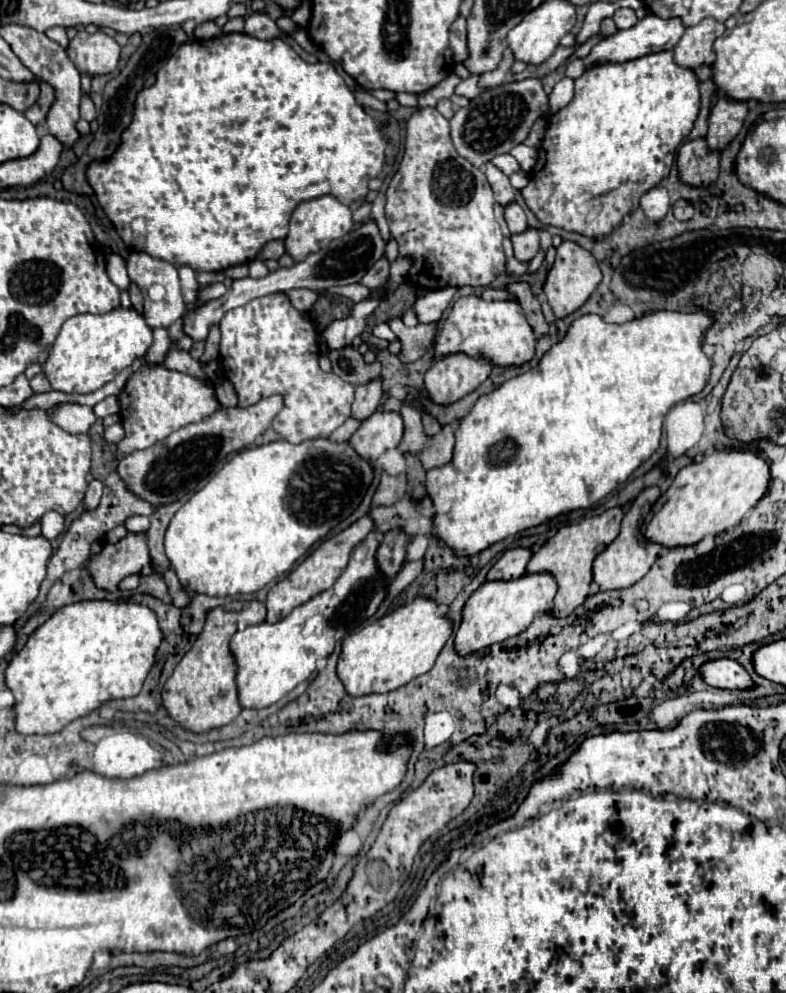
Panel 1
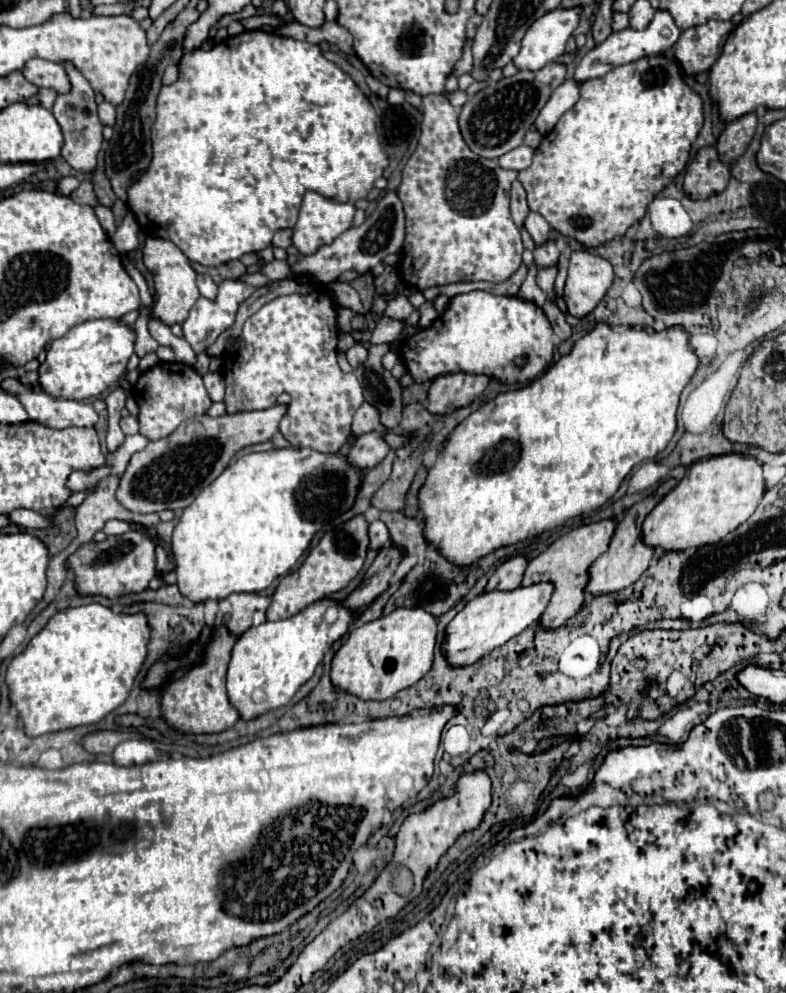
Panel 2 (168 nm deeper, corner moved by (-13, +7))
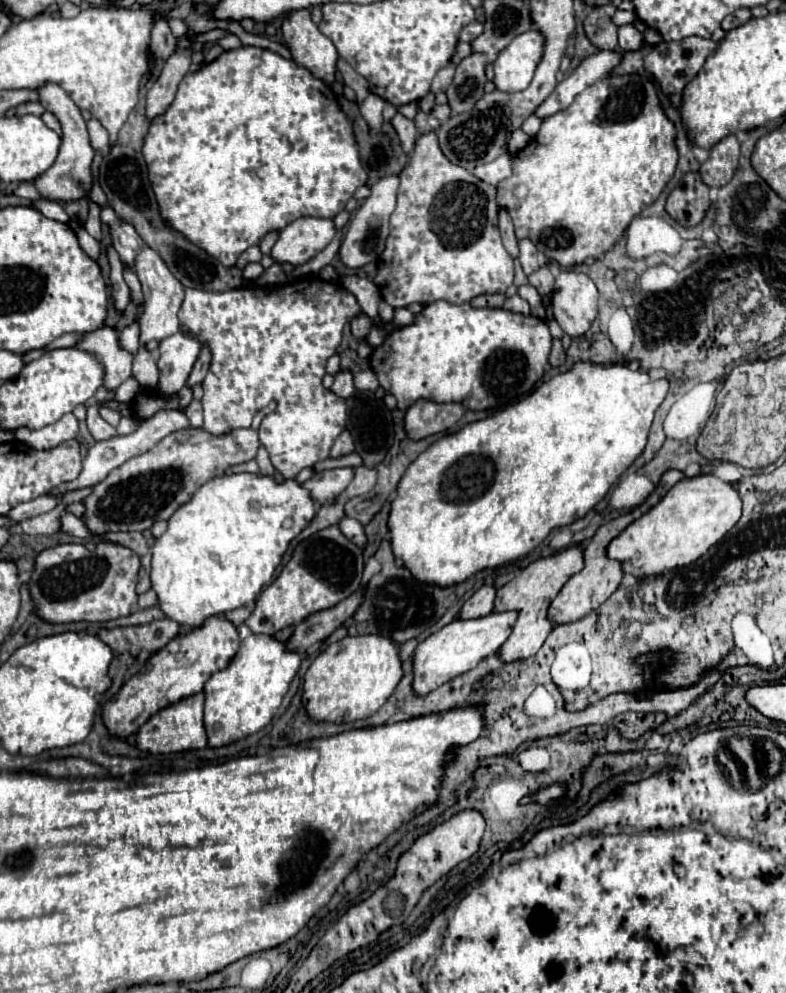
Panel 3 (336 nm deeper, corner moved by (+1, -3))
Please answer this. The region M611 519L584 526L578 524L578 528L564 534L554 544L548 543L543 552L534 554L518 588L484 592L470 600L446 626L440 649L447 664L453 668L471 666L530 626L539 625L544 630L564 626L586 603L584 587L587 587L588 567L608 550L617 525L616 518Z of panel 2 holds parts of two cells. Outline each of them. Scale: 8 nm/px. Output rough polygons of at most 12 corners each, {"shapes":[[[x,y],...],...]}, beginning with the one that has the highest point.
{"shapes":[[[617,520],[578,524],[534,554],[522,587],[554,590],[537,625],[564,626],[586,603],[588,567]],[[552,583],[484,592],[446,626],[440,649],[471,666],[537,625]]]}

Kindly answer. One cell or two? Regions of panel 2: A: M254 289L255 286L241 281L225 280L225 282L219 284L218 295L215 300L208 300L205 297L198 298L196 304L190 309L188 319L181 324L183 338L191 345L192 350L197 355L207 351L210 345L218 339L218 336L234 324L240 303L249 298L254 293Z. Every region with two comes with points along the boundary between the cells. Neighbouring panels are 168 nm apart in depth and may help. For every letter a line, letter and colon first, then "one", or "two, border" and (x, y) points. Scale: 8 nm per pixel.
A: one

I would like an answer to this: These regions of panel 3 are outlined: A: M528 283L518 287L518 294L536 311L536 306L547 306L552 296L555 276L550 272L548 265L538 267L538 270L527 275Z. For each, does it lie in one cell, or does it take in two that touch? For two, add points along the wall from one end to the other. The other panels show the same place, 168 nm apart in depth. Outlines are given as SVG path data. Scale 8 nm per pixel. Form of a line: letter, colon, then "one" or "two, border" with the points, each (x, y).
A: two, border (528, 283), (540, 294), (542, 305)

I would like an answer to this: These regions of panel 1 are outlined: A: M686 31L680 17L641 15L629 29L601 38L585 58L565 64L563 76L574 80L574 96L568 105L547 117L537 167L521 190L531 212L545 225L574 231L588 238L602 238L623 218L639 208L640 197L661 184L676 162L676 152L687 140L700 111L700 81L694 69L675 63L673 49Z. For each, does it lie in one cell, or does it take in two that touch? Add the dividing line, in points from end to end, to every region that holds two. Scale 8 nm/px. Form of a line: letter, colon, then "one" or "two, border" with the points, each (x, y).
A: two, border (672, 50), (659, 50), (622, 62), (605, 62), (594, 65), (573, 79)

